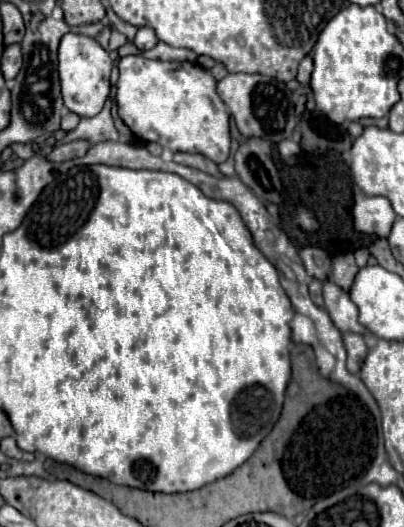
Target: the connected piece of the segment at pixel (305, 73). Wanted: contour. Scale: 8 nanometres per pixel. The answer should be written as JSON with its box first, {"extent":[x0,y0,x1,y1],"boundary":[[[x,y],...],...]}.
{"extent":[297,55,313,85],"boundary":[[[307,55],[307,57],[301,61],[301,65],[299,65],[297,81],[299,81],[301,85],[307,85],[307,83],[309,83],[309,79],[311,79],[311,71],[313,71],[313,59]]]}

